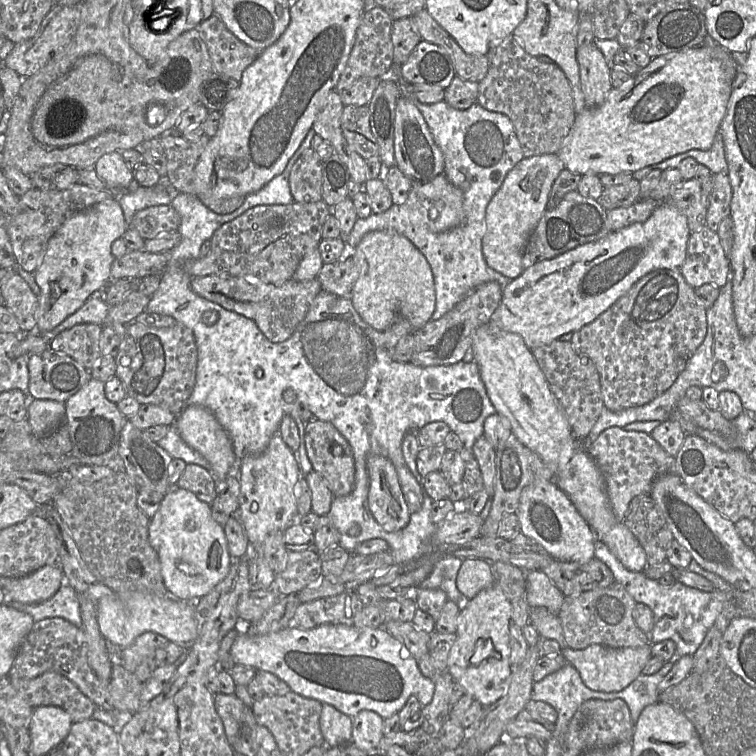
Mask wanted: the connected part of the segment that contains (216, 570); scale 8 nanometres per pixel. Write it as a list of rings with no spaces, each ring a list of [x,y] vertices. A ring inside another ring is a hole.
[[[177,485],[170,486],[150,519],[148,539],[159,557],[165,587],[175,598],[183,601],[196,601],[209,593],[227,576],[233,560],[228,551],[224,528],[212,517],[210,505]]]

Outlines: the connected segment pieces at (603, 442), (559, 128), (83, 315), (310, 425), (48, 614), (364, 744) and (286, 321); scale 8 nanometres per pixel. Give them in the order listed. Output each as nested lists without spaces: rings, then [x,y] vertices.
[[[610,427],[587,445],[587,451],[601,471],[612,510],[619,521],[624,521],[631,500],[649,494],[653,483],[664,474],[675,472],[676,458],[669,455],[650,434]]]
[[[511,34],[488,54],[488,72],[479,82],[477,102],[487,110],[507,115],[512,121],[524,157],[558,153],[570,133],[576,112],[572,87],[563,70],[556,63],[544,63],[525,51],[520,42]]]
[[[95,291],[75,313],[49,332],[41,333],[49,343],[62,331],[77,324],[92,323],[102,326],[110,307],[103,299],[103,291]]]
[[[312,419],[305,425],[305,446],[314,471],[325,480],[334,497],[349,495],[355,483],[355,461],[348,441],[328,421]]]
[[[67,581],[48,600],[32,604],[8,603],[14,608],[32,616],[35,622],[46,618],[59,617],[69,621],[78,628],[82,628],[80,596]]]
[[[361,710],[351,718],[351,742],[362,750],[377,748],[380,740],[384,737],[384,719],[372,710]]]
[[[228,274],[194,277],[191,279],[190,287],[200,297],[252,319],[261,332],[275,343],[285,341],[292,335],[304,319],[313,299],[322,290],[318,278],[306,281],[292,278],[281,285],[274,285],[258,279]]]

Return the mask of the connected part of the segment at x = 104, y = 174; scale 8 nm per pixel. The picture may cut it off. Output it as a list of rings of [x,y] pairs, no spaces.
[[[111,152],[101,156],[94,170],[113,191],[127,191],[134,183],[132,170],[126,165],[121,152]]]

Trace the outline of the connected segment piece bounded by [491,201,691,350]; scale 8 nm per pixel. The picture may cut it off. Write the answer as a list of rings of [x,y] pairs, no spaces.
[[[666,201],[660,202],[645,222],[612,231],[598,241],[577,246],[525,269],[503,289],[501,303],[493,313],[491,322],[504,331],[520,335],[531,350],[549,344],[562,335],[573,333],[593,322],[648,273],[659,269],[680,269],[686,258],[690,236],[685,215],[674,205]]]

